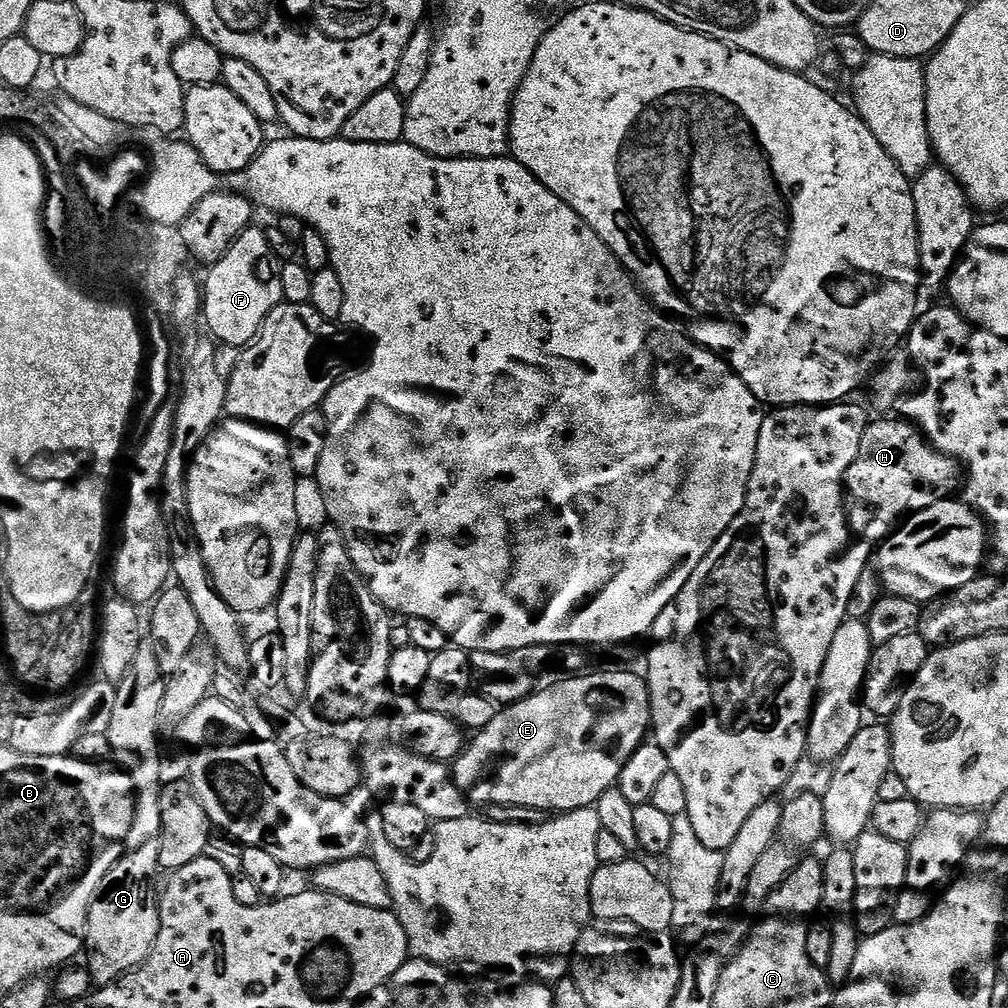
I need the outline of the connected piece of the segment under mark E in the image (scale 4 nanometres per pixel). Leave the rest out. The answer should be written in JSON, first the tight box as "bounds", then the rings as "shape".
{"bounds":[450,672,652,814],"shape":[[[595,672],[557,679],[549,683],[552,684],[549,688],[541,687],[526,699],[497,711],[494,722],[475,733],[454,761],[450,775],[461,793],[473,805],[530,807],[549,814],[595,806],[598,798],[619,781],[622,766],[626,766],[630,754],[645,743],[652,718],[648,686],[643,675]]]}

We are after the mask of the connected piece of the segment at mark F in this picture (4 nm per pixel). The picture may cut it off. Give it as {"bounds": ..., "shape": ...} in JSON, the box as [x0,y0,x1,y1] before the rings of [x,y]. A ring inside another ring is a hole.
{"bounds":[202,226,284,349],"shape":[[[249,226],[223,258],[207,269],[208,277],[202,280],[202,324],[204,320],[219,343],[239,349],[251,344],[264,319],[284,300],[278,264],[272,261],[272,252],[274,248],[268,243],[267,235],[256,226]]]}

